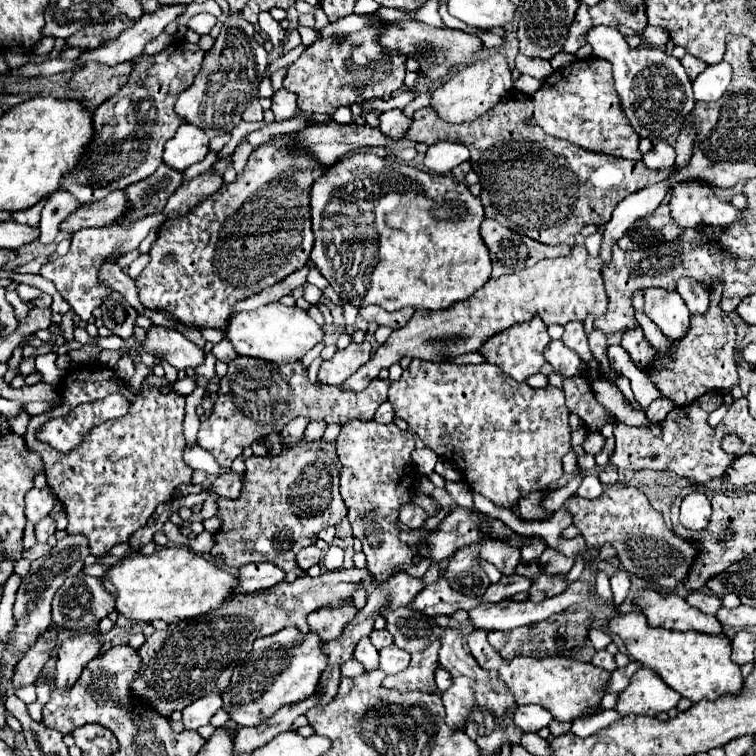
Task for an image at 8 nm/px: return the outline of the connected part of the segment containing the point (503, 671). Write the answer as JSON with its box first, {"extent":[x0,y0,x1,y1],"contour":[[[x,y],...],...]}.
{"extent":[468,630,610,722],"contour":[[[474,630],[470,634],[468,648],[470,648],[470,654],[476,658],[476,662],[480,664],[480,668],[498,672],[498,676],[508,684],[510,692],[514,694],[520,706],[538,704],[550,710],[556,720],[572,722],[580,718],[586,710],[598,706],[600,698],[604,696],[604,686],[610,678],[610,672],[596,668],[592,664],[578,662],[574,658],[556,656],[556,658],[542,658],[542,660],[530,660],[530,658],[504,660],[488,642],[484,630]]]}

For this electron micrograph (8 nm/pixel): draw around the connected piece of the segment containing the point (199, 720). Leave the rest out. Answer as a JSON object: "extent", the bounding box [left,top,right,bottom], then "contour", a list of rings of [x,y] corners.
{"extent":[182,694,222,730],"contour":[[[208,694],[204,698],[198,698],[194,700],[194,704],[186,706],[182,710],[182,722],[184,722],[184,728],[190,730],[190,728],[200,728],[204,724],[208,724],[208,720],[222,708],[222,696],[220,694]]]}

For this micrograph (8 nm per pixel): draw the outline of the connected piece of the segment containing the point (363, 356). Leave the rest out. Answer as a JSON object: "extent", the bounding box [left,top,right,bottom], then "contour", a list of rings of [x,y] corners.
{"extent":[318,342,370,384],"contour":[[[352,342],[348,348],[334,354],[332,360],[322,362],[318,380],[324,384],[342,384],[348,376],[352,376],[362,364],[366,364],[370,358],[370,342],[356,344]]]}

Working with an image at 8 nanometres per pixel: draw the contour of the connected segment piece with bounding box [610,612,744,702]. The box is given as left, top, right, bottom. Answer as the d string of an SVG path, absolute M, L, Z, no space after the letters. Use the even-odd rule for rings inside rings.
M640 612L618 614L610 622L610 628L624 640L632 660L638 660L642 666L658 672L672 690L692 702L702 698L718 700L724 694L736 696L744 686L740 666L730 660L730 640L726 636L710 636L694 630L674 632L666 628L650 628L646 624L646 616Z

